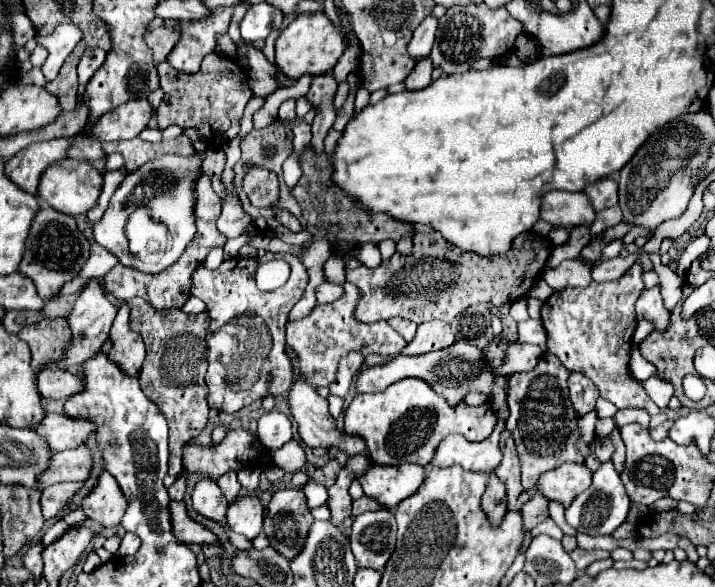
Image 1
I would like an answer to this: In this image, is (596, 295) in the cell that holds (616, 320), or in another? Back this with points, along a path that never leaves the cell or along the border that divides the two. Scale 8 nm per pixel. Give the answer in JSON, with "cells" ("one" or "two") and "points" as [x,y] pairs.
{"cells":"one","points":[[608,307]]}

